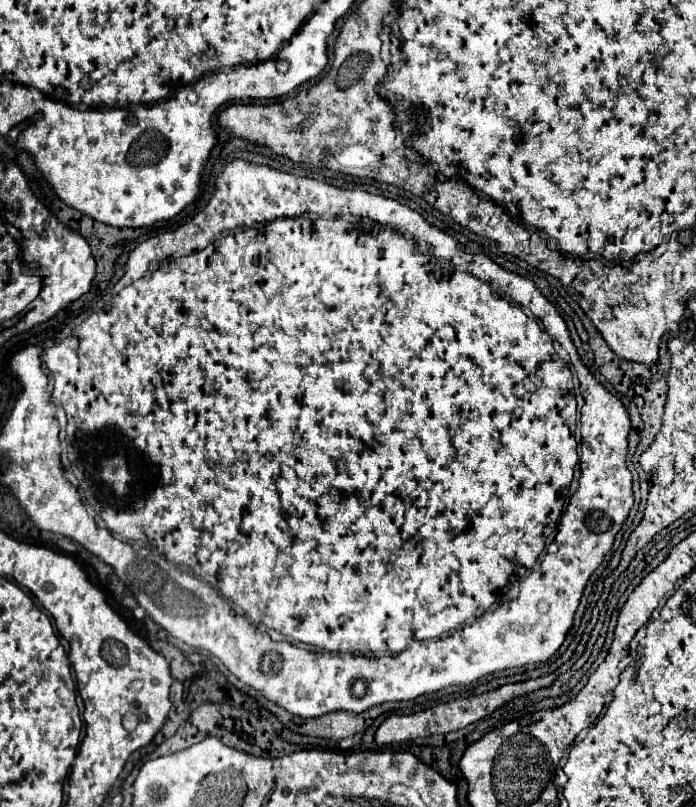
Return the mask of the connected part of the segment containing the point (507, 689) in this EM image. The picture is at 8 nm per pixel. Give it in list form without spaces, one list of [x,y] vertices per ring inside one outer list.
[[[545,675],[545,677],[543,677],[543,685],[533,683],[533,681],[529,681],[529,683],[513,683],[513,685],[503,685],[503,687],[499,687],[499,689],[495,689],[495,691],[489,691],[489,693],[483,693],[483,695],[477,695],[477,697],[455,699],[455,701],[449,701],[449,703],[443,703],[443,705],[435,705],[433,709],[427,709],[427,711],[421,711],[421,713],[413,713],[413,715],[391,715],[391,717],[387,717],[387,719],[379,725],[379,729],[375,731],[375,743],[377,743],[377,745],[403,743],[403,741],[417,739],[417,737],[429,737],[429,735],[437,735],[437,733],[451,733],[451,731],[463,729],[463,727],[467,727],[469,723],[491,715],[497,707],[505,705],[505,703],[511,701],[513,697],[531,693],[531,691],[537,689],[537,687],[549,687],[551,683],[553,683],[553,681],[551,681],[551,675]]]

